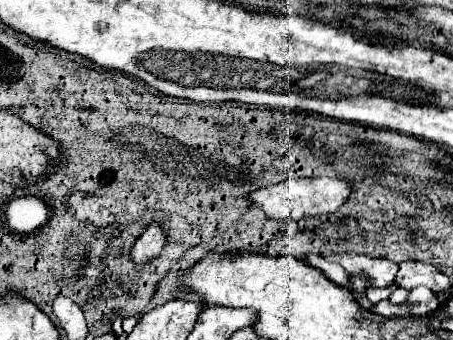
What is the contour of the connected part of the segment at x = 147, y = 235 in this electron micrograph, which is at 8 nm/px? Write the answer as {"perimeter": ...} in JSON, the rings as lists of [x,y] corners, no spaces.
{"perimeter":[[[156,222],[148,224],[144,228],[144,232],[140,234],[140,238],[134,242],[132,250],[130,250],[132,262],[138,264],[138,266],[144,266],[144,264],[152,262],[156,256],[162,254],[166,244],[168,244],[168,232]]]}

